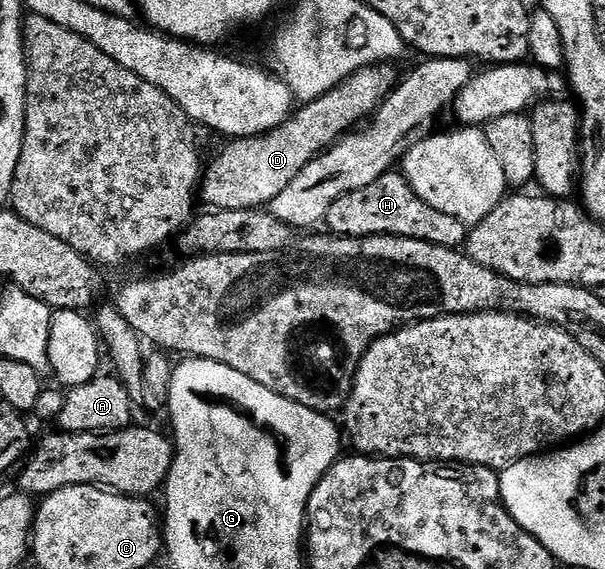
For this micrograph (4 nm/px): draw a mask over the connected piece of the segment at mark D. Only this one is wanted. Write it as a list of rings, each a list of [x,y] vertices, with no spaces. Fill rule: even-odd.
[[[393,62],[361,67],[338,87],[299,106],[276,130],[227,142],[227,147],[211,163],[209,160],[203,170],[200,199],[211,203],[209,206],[219,211],[269,208],[270,203],[276,201],[276,197],[280,197],[292,181],[296,181],[304,165],[317,159],[343,135],[353,132],[359,124],[373,116],[400,82],[400,74],[394,67],[397,66]]]

